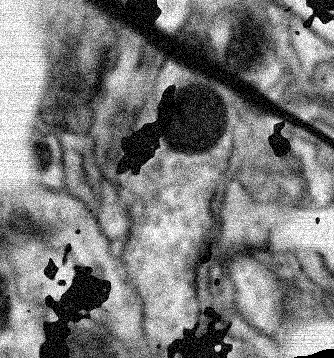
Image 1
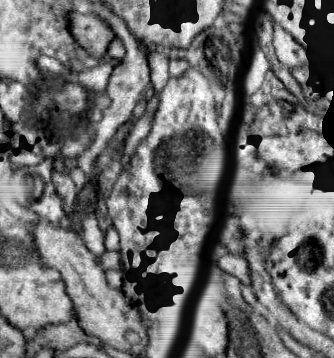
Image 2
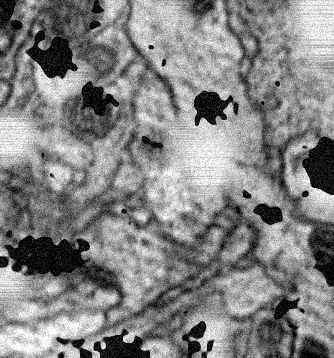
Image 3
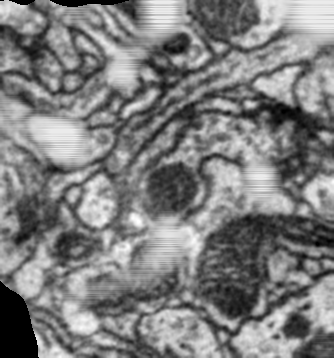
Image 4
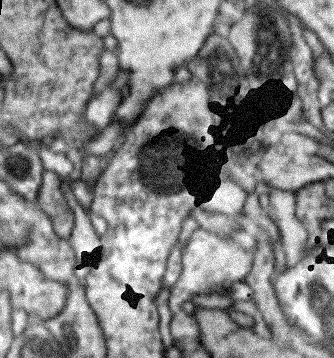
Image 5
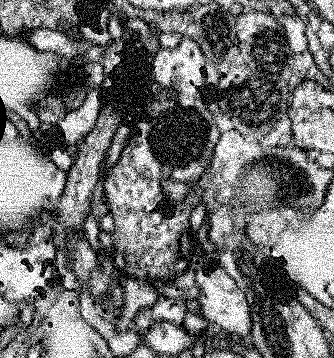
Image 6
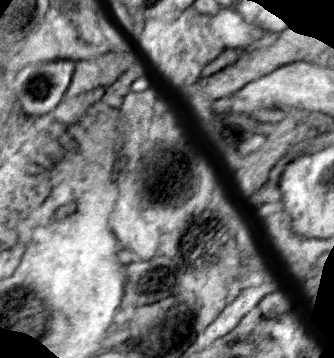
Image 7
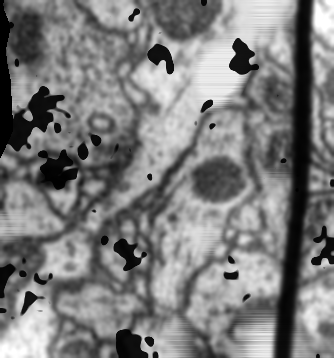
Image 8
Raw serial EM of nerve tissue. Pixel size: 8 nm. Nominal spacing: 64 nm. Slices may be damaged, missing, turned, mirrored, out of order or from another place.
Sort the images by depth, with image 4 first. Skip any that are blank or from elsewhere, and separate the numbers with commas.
4, 6, 2, 1, 5, 7, 8, 3

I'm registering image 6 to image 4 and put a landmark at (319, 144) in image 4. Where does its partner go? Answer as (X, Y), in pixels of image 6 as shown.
(161, 289)

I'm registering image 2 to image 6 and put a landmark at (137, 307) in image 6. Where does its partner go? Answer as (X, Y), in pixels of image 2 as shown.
(154, 333)

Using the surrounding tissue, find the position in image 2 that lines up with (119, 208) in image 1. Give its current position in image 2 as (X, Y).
(112, 243)

